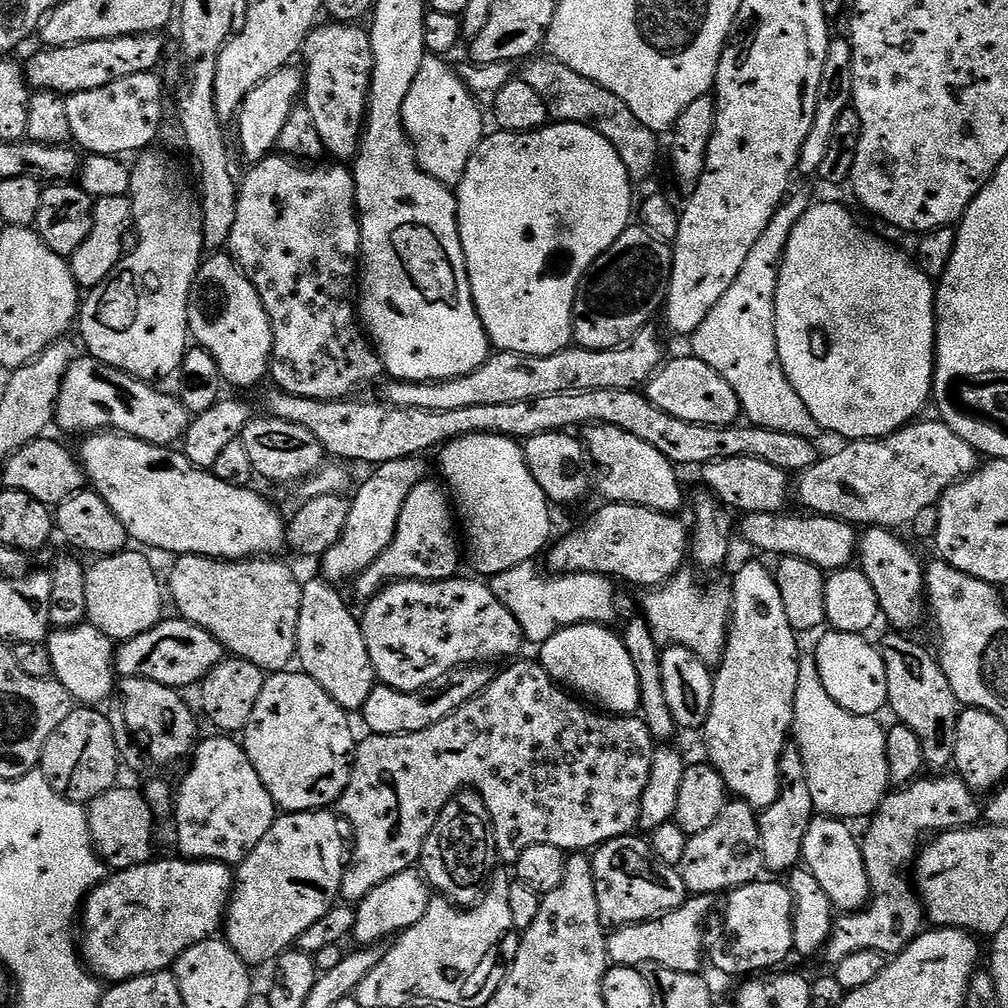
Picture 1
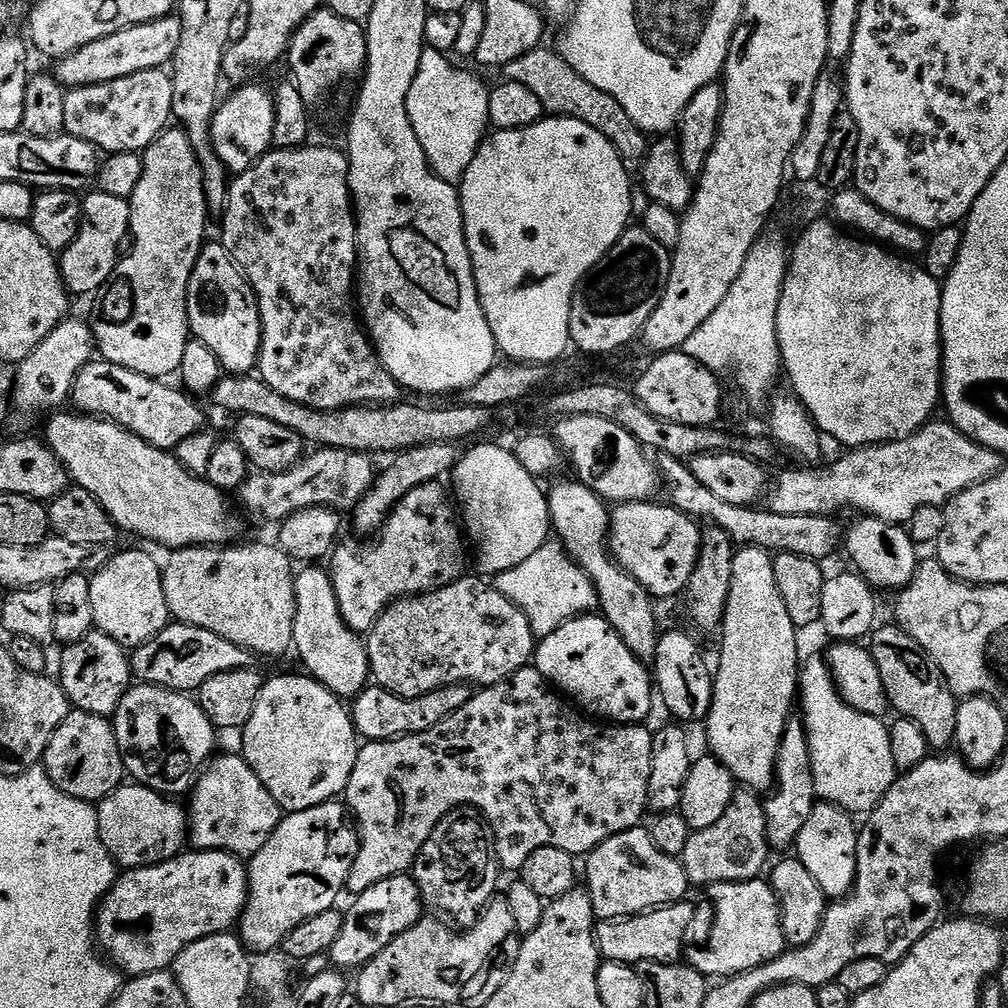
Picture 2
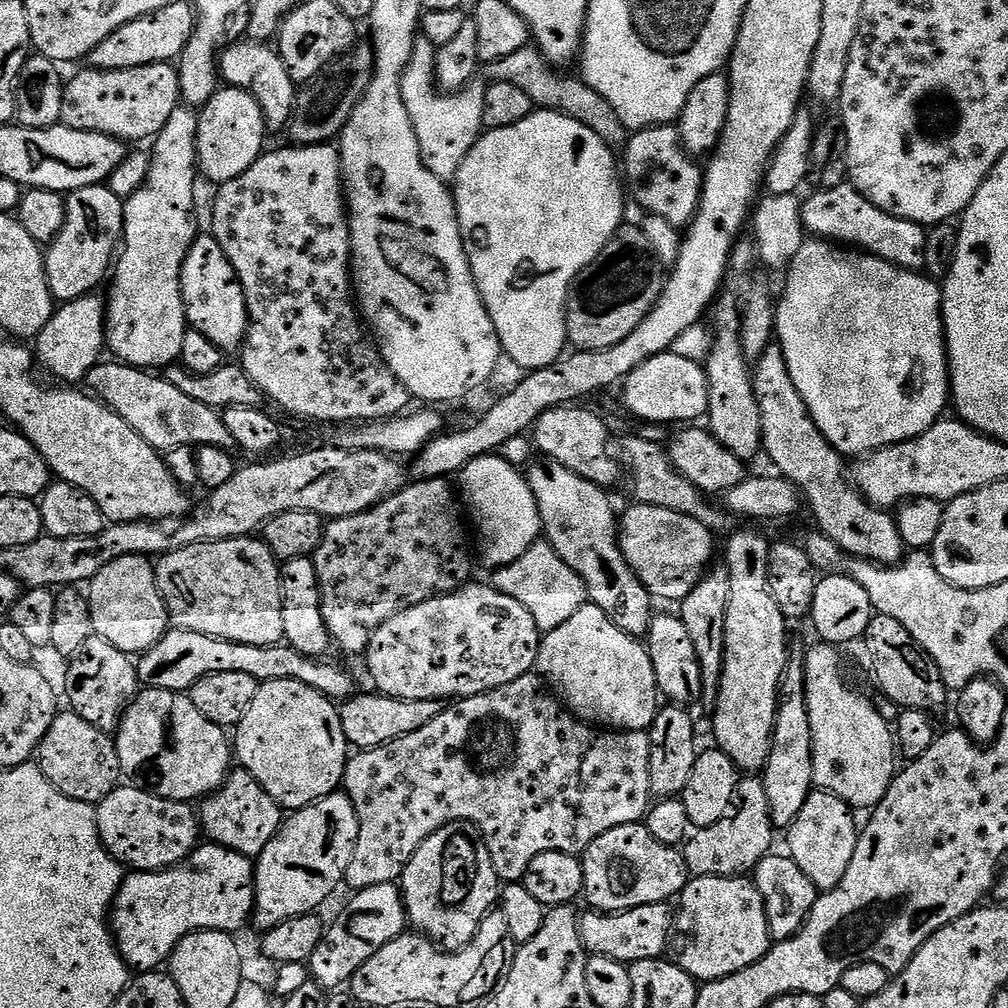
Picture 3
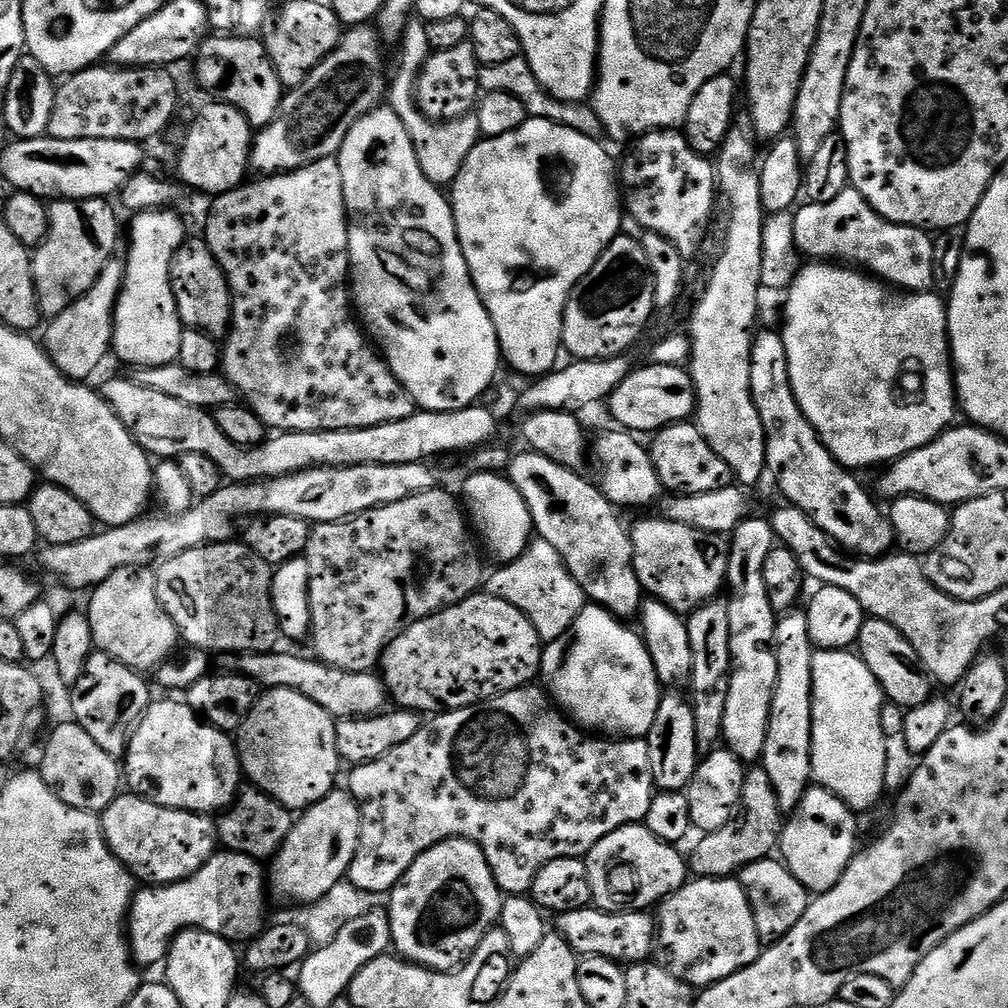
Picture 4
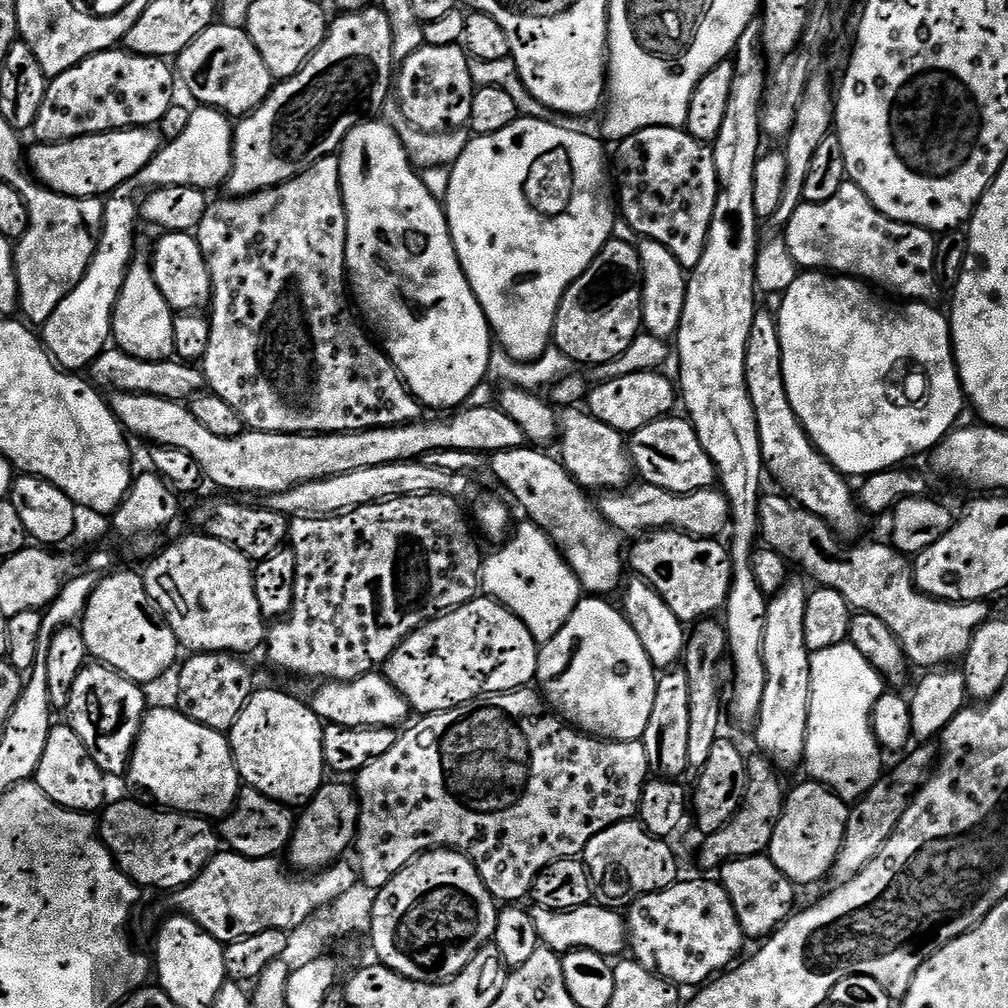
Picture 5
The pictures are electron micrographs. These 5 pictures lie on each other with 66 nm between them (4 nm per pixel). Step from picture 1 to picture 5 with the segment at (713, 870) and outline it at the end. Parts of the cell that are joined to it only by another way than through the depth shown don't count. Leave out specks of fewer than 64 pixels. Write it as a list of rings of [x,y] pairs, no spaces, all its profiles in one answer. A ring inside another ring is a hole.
[[[763,754],[755,755],[747,757],[748,785],[740,808],[732,815],[732,820],[726,822],[726,826],[722,826],[722,830],[707,833],[703,837],[704,845],[700,848],[700,864],[704,868],[719,870],[731,860],[765,855],[774,838],[778,818],[782,818],[786,787],[784,788],[783,782],[780,781],[781,773],[776,765]]]

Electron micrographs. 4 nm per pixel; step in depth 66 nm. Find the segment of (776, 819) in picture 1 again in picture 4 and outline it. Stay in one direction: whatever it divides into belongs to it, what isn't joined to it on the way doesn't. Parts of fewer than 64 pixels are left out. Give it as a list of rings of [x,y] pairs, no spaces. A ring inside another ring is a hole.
[[[804,610],[785,612],[776,621],[774,651],[778,678],[768,715],[768,729],[762,767],[778,794],[781,813],[790,814],[802,802],[813,783],[812,778],[812,653],[808,614]]]

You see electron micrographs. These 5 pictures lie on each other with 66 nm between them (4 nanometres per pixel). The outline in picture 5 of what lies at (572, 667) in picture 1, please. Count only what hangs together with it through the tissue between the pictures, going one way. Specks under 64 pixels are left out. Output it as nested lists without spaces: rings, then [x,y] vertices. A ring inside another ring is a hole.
[[[581,599],[566,626],[562,626],[550,642],[539,645],[538,688],[553,709],[579,731],[605,740],[643,741],[650,714],[654,714],[658,669],[653,666],[652,659],[646,654],[634,626],[624,617],[623,611],[604,600],[607,599]]]

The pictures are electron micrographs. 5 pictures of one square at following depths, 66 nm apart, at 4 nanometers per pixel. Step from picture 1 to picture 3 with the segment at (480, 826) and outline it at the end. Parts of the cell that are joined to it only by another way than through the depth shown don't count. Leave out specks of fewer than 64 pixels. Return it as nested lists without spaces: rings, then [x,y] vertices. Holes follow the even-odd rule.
[[[453,822],[430,834],[404,867],[398,887],[403,895],[407,923],[445,952],[465,948],[502,896],[502,882],[496,877],[484,837],[467,822]]]

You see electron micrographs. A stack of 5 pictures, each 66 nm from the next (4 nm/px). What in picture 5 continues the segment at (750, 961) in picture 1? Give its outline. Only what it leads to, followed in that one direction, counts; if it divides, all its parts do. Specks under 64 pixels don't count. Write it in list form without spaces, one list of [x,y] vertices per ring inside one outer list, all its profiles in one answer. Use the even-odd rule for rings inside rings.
[[[715,879],[683,880],[671,884],[666,890],[651,892],[632,901],[626,912],[630,952],[639,964],[646,966],[646,970],[656,971],[658,975],[677,986],[685,986],[684,984],[703,986],[717,974],[731,969],[737,963],[736,955],[743,950],[746,935],[735,906],[732,905],[732,899],[723,884]]]

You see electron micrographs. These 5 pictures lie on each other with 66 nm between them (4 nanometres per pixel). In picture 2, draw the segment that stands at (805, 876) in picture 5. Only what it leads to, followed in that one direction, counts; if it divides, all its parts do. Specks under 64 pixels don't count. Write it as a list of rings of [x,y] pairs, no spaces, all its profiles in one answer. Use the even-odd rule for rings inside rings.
[[[817,802],[802,834],[798,834],[794,845],[795,859],[810,870],[810,875],[818,886],[822,886],[825,896],[843,898],[852,891],[856,883],[856,851],[858,850],[858,824],[849,813],[835,808],[833,804]]]

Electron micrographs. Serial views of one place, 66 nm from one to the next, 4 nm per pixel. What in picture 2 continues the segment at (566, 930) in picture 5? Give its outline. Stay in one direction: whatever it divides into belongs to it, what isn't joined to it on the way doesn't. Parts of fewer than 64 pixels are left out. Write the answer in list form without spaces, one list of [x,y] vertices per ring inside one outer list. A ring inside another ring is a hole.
[[[683,899],[677,904],[667,904],[664,908],[653,908],[650,912],[643,912],[641,916],[628,916],[625,920],[600,920],[596,926],[596,945],[600,947],[601,957],[614,964],[633,966],[642,962],[677,963],[684,952],[684,939],[688,936],[688,927],[696,916],[695,906],[688,903],[687,899]]]

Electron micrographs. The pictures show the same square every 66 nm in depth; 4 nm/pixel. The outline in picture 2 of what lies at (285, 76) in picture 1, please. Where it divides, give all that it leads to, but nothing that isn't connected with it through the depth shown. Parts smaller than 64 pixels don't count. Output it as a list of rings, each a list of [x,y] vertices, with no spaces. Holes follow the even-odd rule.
[[[252,83],[237,87],[240,89],[217,108],[212,123],[212,148],[216,151],[216,157],[232,174],[245,172],[273,147],[276,101],[271,91],[267,92],[262,85]]]

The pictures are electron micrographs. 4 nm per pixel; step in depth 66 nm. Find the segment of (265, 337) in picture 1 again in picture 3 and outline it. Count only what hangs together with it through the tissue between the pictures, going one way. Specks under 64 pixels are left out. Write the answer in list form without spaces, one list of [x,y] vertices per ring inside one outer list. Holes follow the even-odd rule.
[[[210,234],[197,235],[188,251],[180,275],[180,289],[184,299],[184,318],[191,331],[206,334],[206,338],[225,354],[239,353],[248,332],[246,298],[242,286],[236,281],[236,271]]]

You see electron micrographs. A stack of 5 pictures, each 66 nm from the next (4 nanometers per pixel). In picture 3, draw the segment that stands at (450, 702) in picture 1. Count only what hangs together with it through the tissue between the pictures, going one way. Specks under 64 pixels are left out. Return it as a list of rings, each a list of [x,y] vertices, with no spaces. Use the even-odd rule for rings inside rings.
[[[353,694],[339,705],[342,734],[356,750],[380,748],[384,744],[389,744],[391,740],[397,740],[406,734],[414,734],[414,730],[422,730],[422,726],[434,722],[434,718],[438,718],[438,714],[445,710],[445,705],[438,700],[399,700],[379,694],[371,695]]]

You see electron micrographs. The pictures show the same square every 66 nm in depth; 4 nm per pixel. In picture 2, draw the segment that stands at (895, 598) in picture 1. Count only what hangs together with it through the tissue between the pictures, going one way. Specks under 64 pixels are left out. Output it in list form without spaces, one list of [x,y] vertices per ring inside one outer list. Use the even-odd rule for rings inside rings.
[[[860,516],[846,528],[842,536],[842,548],[843,551],[844,548],[848,551],[848,556],[852,559],[851,567],[876,590],[904,588],[914,578],[916,567],[921,561],[921,557],[916,556],[918,545],[912,541],[907,527],[882,522],[873,516]]]

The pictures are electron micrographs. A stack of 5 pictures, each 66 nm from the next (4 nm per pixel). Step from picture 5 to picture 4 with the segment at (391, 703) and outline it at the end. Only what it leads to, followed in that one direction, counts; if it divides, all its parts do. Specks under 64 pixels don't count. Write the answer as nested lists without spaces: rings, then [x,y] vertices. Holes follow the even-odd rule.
[[[269,650],[267,652],[246,652],[235,657],[235,671],[248,676],[261,689],[285,688],[298,694],[306,694],[310,702],[318,702],[334,718],[346,716],[375,716],[389,707],[390,697],[384,681],[372,672],[347,672],[331,668],[318,659],[307,655],[295,656],[292,652]]]

